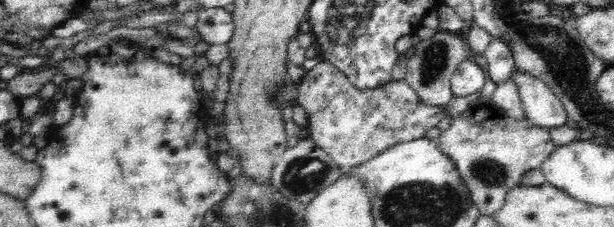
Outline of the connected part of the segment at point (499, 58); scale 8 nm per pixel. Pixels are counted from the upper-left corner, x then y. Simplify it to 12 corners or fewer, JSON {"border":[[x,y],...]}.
{"border":[[493,39],[484,53],[495,85],[517,70],[507,42]]}

